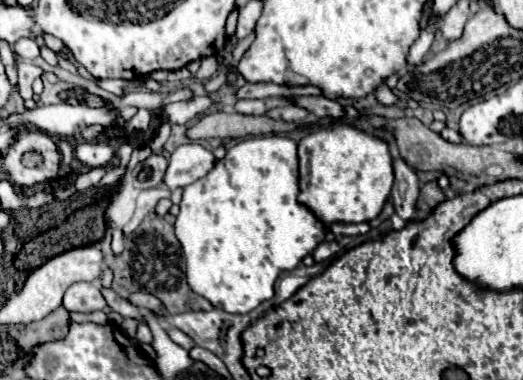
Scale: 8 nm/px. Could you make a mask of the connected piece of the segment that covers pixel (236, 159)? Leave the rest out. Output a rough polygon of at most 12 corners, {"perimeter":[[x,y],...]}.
{"perimeter":[[288,136],[184,188],[188,286],[246,314],[324,242]]}

